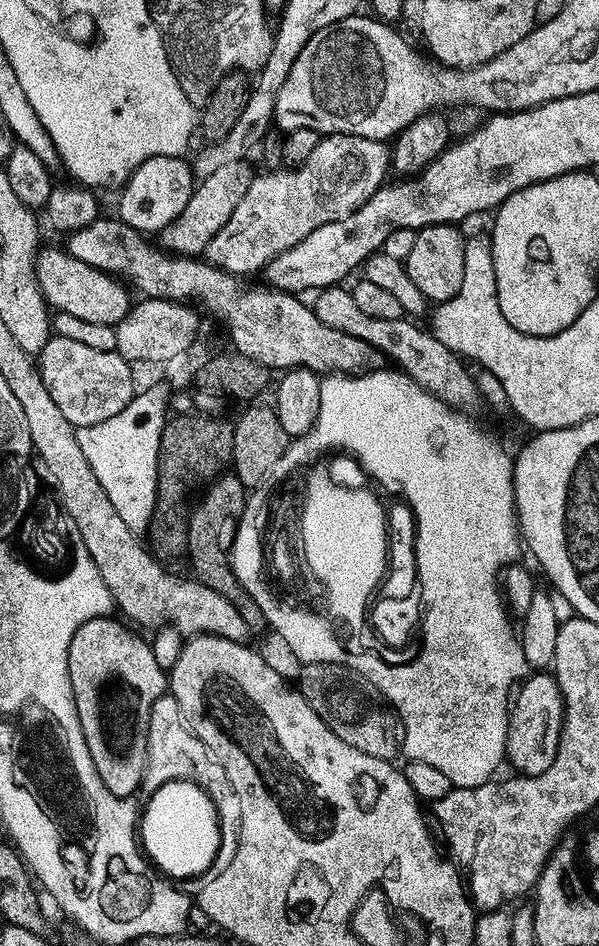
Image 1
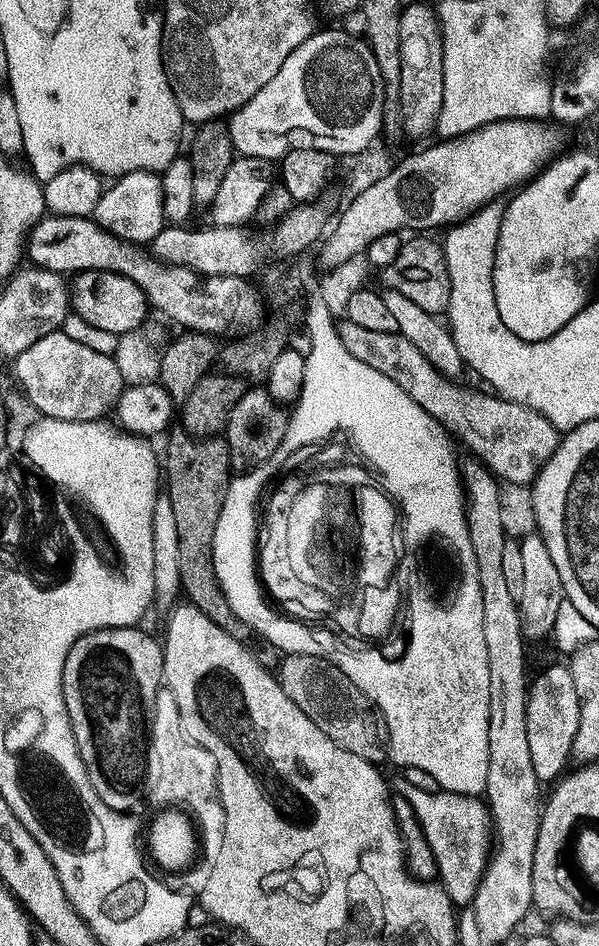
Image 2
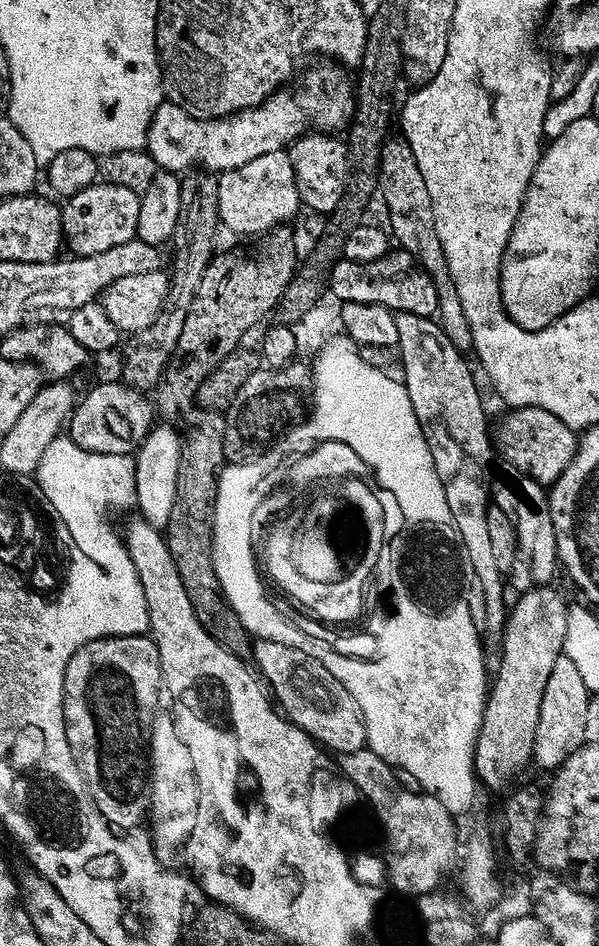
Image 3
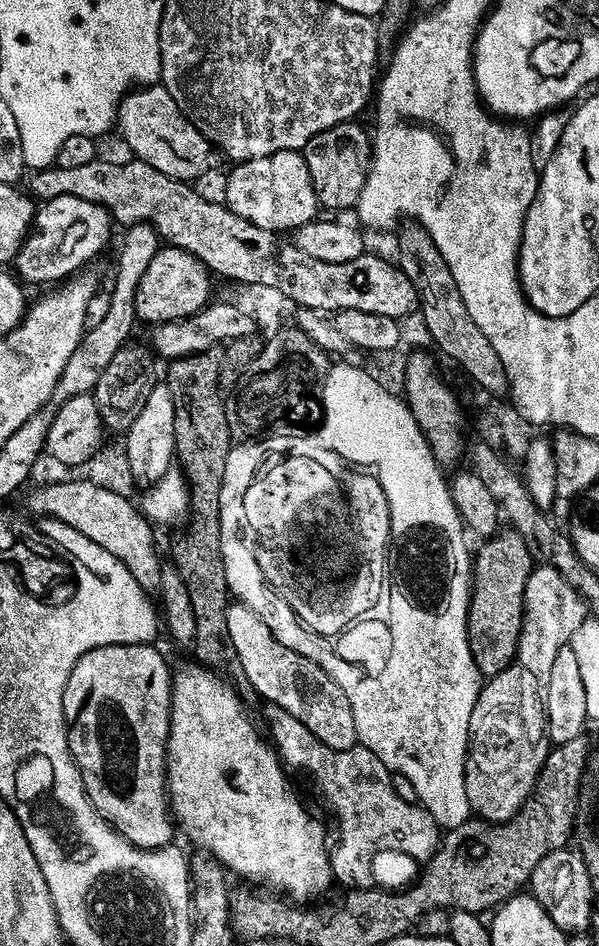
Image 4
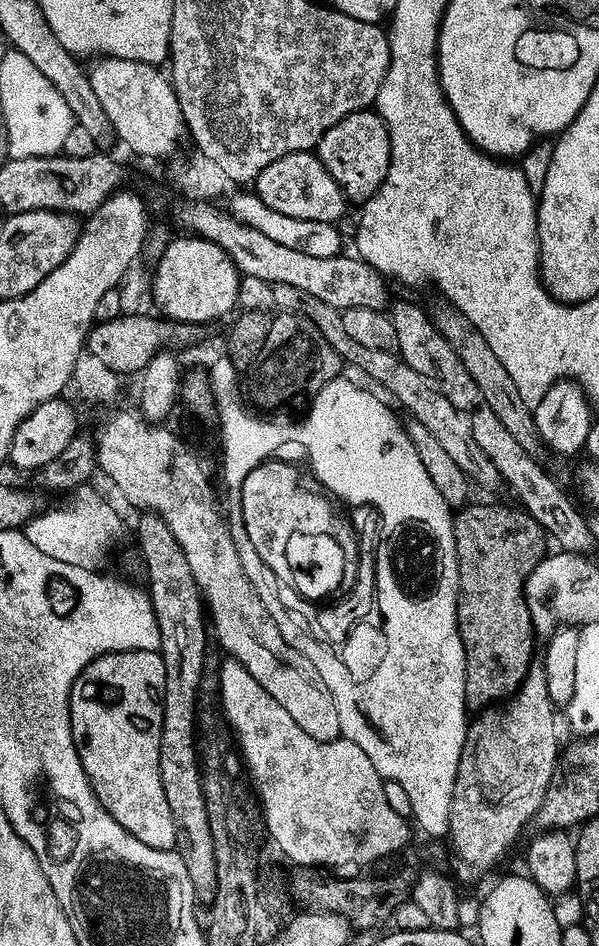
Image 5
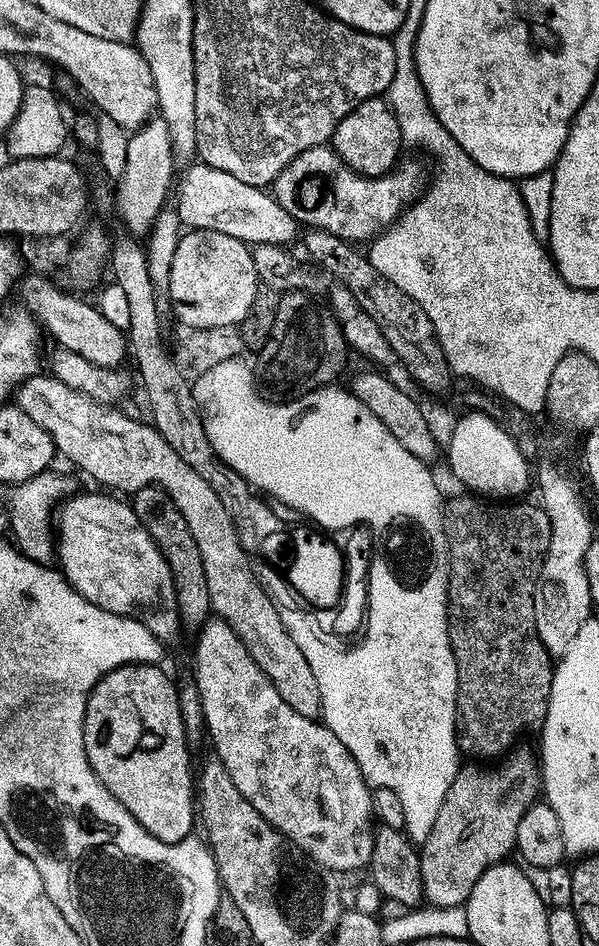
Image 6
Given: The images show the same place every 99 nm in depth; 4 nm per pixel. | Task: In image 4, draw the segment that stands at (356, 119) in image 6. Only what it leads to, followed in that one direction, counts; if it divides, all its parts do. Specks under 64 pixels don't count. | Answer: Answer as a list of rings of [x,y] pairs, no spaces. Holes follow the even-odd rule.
[[[360,122],[335,124],[322,134],[314,134],[302,149],[306,166],[310,170],[310,182],[316,191],[316,203],[324,208],[355,209],[360,200],[362,186],[368,177],[368,165],[372,163],[370,132]]]

